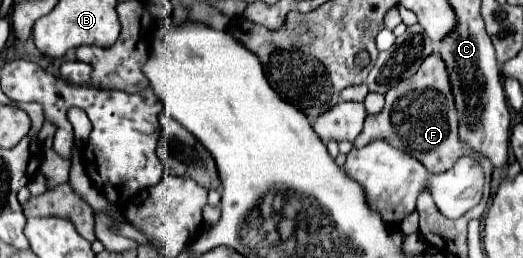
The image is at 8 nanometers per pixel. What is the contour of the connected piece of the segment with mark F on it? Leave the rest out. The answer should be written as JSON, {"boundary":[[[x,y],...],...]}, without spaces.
{"boundary":[[[432,54],[424,58],[422,66],[414,76],[402,80],[398,86],[386,92],[386,104],[382,112],[366,116],[364,130],[354,140],[354,146],[362,148],[372,140],[382,138],[388,144],[406,150],[410,156],[422,162],[428,172],[440,174],[452,168],[458,158],[472,154],[472,150],[468,150],[466,144],[460,144],[456,136],[456,128],[458,128],[458,120],[456,120],[456,108],[452,104],[448,74],[440,56]]]}

